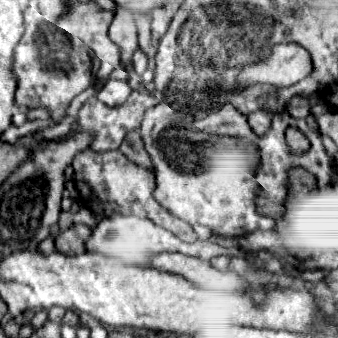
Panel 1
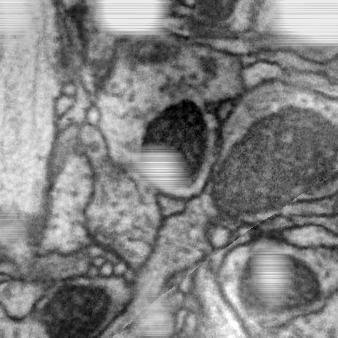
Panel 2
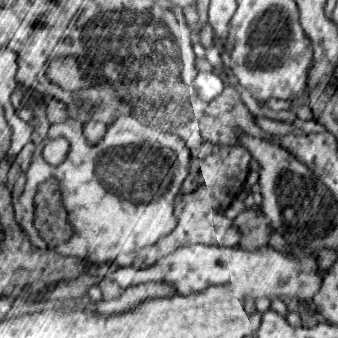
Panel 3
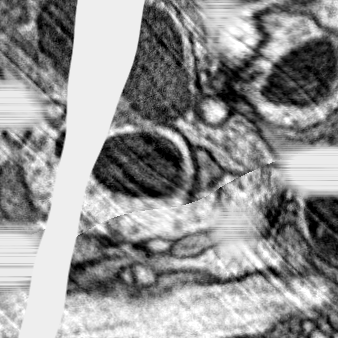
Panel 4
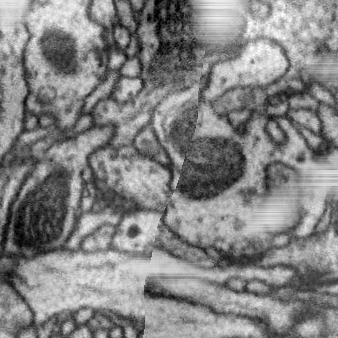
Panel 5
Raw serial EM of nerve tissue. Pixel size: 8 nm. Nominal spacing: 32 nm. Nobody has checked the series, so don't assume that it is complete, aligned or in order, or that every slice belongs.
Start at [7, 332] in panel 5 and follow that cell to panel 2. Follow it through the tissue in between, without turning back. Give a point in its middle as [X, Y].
[72, 312]

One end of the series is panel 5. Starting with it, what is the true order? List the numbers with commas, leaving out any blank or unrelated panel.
5, 1, 3, 4, 2

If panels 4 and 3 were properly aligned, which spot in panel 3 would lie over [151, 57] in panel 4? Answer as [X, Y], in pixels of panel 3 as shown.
[144, 64]

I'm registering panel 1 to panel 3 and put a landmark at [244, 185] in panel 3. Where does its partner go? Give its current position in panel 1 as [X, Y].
[76, 193]

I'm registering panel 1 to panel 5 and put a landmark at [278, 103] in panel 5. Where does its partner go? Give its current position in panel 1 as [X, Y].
[300, 106]

